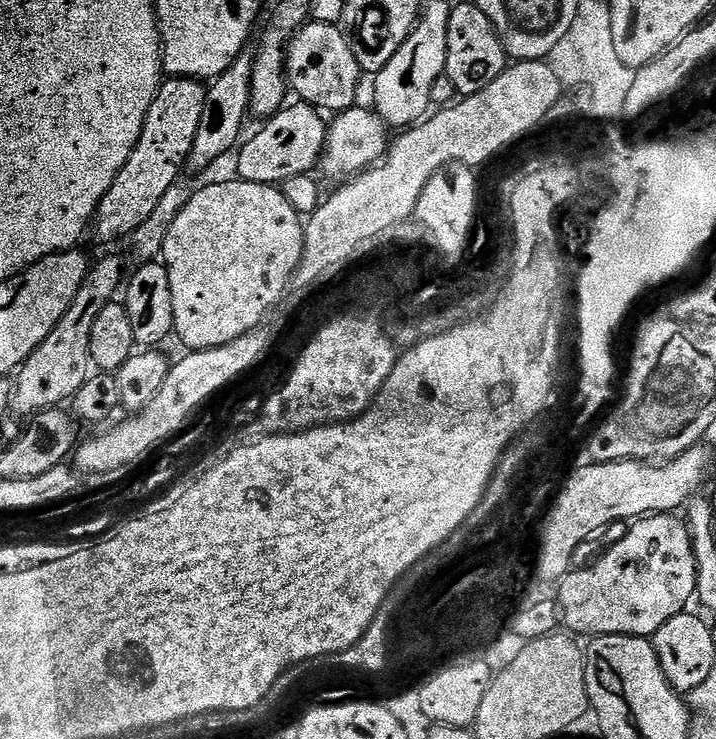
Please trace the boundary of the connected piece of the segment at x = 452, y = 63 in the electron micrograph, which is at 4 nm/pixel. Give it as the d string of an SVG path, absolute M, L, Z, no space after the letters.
M474 2L460 5L457 3L450 14L444 67L450 82L454 82L457 93L461 97L478 94L478 90L490 86L494 78L502 75L509 64L510 57L505 52L504 44L500 41L500 35L496 33L490 18L486 18L486 14L482 14L482 10L478 10Z

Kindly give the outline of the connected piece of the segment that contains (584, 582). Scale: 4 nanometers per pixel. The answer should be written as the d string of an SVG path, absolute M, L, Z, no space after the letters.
M649 514L637 519L632 528L597 564L581 572L572 570L559 582L560 614L569 633L580 638L597 636L643 636L651 638L660 626L683 613L696 595L696 562L691 534L683 519L676 514Z

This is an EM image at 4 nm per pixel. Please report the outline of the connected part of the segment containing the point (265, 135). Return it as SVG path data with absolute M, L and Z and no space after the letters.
M295 103L281 108L265 123L268 125L261 132L256 132L249 140L247 137L243 141L239 149L240 157L236 160L235 175L239 179L255 184L280 186L290 178L311 173L312 167L321 163L324 144L328 141L328 124L323 120L325 117L311 104Z

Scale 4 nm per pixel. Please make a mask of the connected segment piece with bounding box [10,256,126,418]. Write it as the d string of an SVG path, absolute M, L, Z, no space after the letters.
M104 256L97 264L95 261L89 267L88 274L78 294L74 294L74 302L70 302L66 314L62 314L54 330L50 330L47 338L25 358L15 373L16 384L14 380L10 401L11 415L31 418L37 412L63 405L63 400L71 401L78 394L94 368L90 354L90 330L101 310L117 299L125 280L124 264L116 256Z

